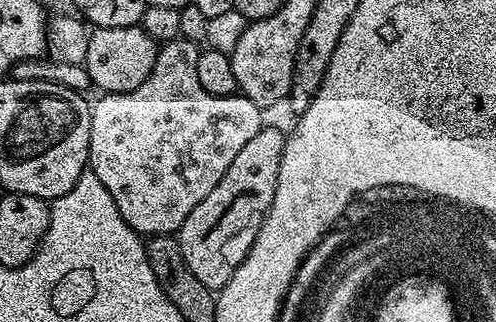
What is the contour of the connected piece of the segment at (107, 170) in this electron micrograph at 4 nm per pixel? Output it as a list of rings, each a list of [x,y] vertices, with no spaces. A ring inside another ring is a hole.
[[[179,37],[174,42],[166,42],[157,51],[155,68],[151,68],[151,76],[147,76],[147,80],[143,80],[143,84],[139,84],[139,88],[122,94],[102,93],[101,99],[97,103],[94,101],[91,106],[91,144],[89,145],[88,169],[92,170],[95,176],[99,176],[103,188],[107,188],[107,192],[111,192],[111,200],[115,200],[115,208],[119,208],[119,216],[123,216],[125,223],[142,236],[176,235],[183,220],[187,220],[188,214],[211,193],[211,188],[215,188],[215,184],[219,184],[219,180],[223,180],[223,172],[227,172],[227,168],[231,168],[235,156],[239,156],[239,151],[255,137],[255,132],[259,132],[263,125],[262,107],[254,104],[244,94],[238,92],[231,96],[211,96],[211,92],[206,92],[203,84],[199,84],[199,76],[195,73],[195,64],[199,61],[200,55],[201,50],[198,43],[188,42],[186,38]]]

